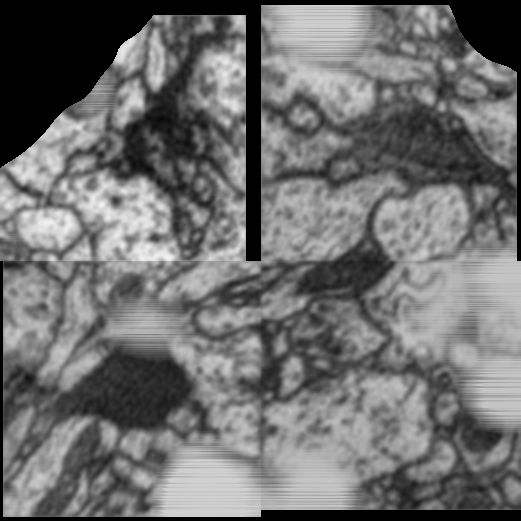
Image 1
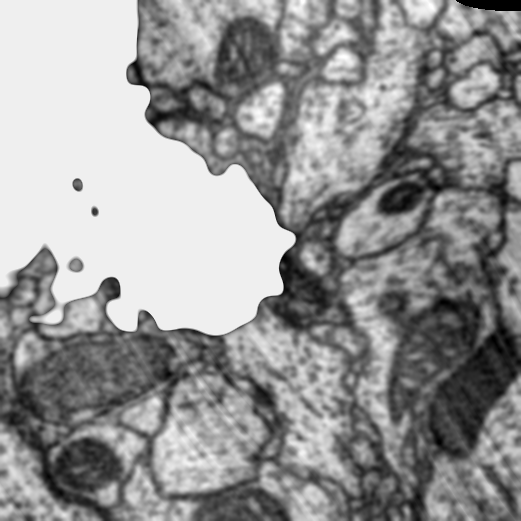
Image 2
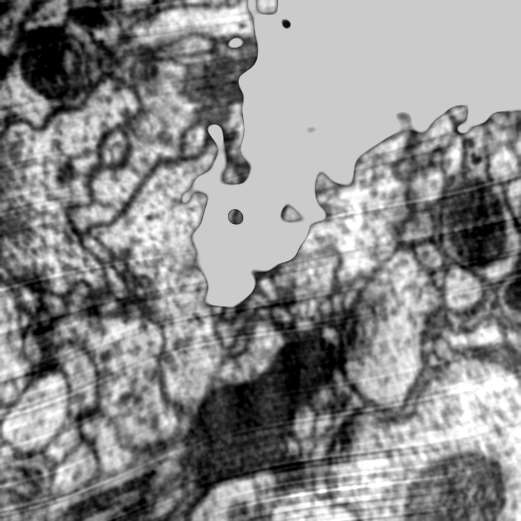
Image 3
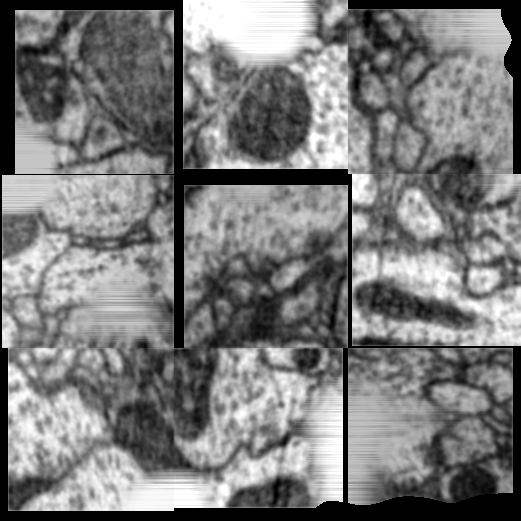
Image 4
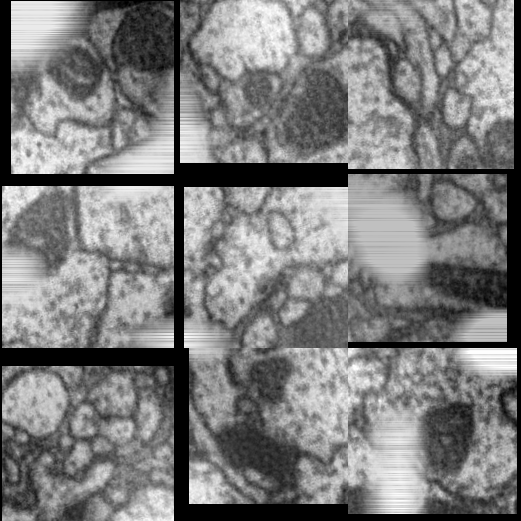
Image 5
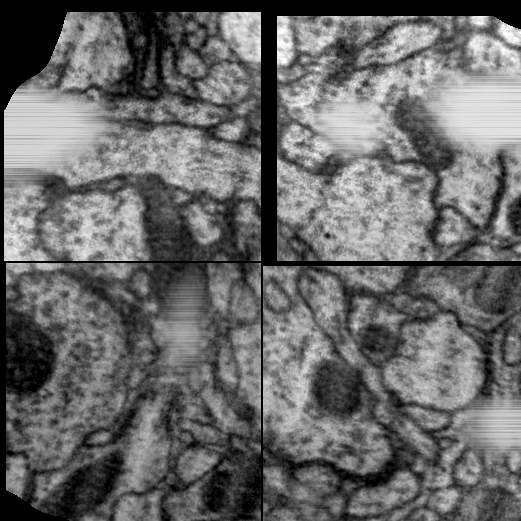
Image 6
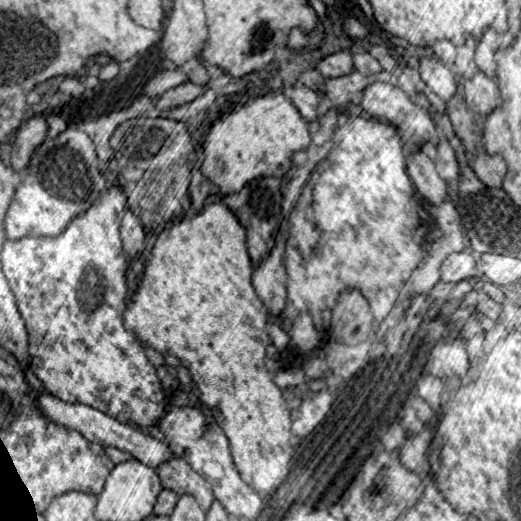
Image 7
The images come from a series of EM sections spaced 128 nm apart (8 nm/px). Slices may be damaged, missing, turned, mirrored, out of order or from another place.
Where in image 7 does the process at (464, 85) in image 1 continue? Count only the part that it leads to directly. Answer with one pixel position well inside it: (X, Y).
(186, 33)

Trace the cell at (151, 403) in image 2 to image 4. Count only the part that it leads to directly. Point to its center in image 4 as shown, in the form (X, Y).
(104, 136)

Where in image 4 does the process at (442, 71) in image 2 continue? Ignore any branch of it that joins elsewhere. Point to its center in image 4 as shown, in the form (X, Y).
(449, 353)

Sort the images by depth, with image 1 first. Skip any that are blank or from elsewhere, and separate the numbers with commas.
1, 3, 7, 6, 5, 4, 2

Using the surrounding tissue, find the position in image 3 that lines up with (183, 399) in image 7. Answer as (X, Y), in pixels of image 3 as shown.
(124, 316)

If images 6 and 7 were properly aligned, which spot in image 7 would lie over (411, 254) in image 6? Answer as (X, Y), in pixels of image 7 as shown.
(177, 251)

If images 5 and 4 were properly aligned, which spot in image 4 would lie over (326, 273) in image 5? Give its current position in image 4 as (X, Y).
(272, 274)

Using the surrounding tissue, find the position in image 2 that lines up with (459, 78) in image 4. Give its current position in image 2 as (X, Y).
(153, 32)

